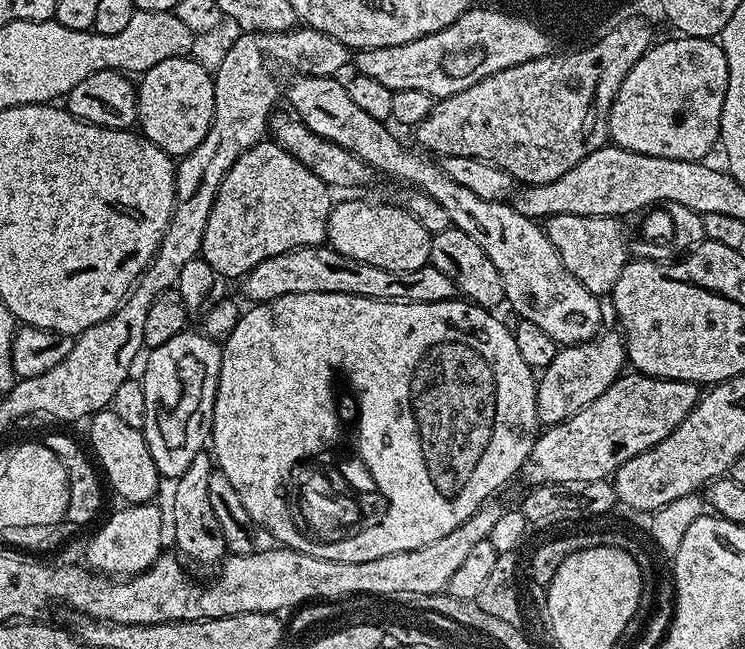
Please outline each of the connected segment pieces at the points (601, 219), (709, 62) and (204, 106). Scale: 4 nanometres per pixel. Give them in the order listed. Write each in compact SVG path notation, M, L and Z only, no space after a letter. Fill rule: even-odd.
M554 214L547 217L543 225L544 233L550 238L554 250L558 250L558 258L594 294L597 298L609 295L618 282L618 274L622 274L625 264L630 259L628 244L624 241L624 228L614 216L583 216L582 214Z
M677 35L675 39L653 43L647 54L634 62L608 112L608 135L615 147L628 148L638 154L703 161L707 157L704 155L712 147L717 147L720 139L728 89L726 54L712 38Z
M171 56L146 70L139 77L136 89L138 128L144 139L173 158L193 152L198 142L206 138L206 130L210 130L214 118L212 77L211 71L188 56Z

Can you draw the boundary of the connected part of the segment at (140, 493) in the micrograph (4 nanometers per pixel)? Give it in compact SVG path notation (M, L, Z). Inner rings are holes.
M111 410L96 413L91 417L88 426L88 440L93 448L91 451L94 456L96 451L95 459L102 469L107 487L111 491L113 488L124 499L125 505L149 503L155 497L152 495L159 490L160 484L162 485L162 477L154 466L154 458L150 458L150 446L146 446L143 431L122 422L122 418L118 418L118 414Z

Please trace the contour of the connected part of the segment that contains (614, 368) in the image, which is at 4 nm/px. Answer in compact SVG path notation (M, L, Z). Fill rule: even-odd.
M601 331L594 340L585 344L570 344L561 347L554 362L546 366L536 382L536 418L541 425L562 423L578 414L584 407L594 402L600 394L619 379L626 368L624 338L619 331Z

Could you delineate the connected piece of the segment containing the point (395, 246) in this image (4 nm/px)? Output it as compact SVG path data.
M344 200L333 203L328 219L327 243L338 254L382 266L382 270L418 270L429 263L430 242L433 233L418 222L403 206L371 204L368 200Z

